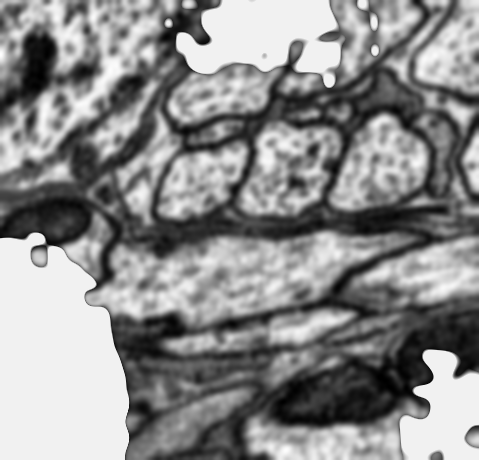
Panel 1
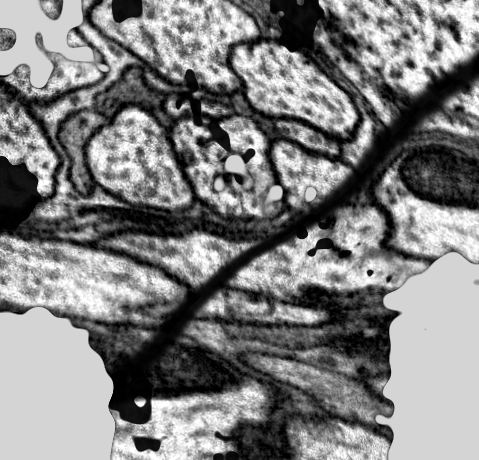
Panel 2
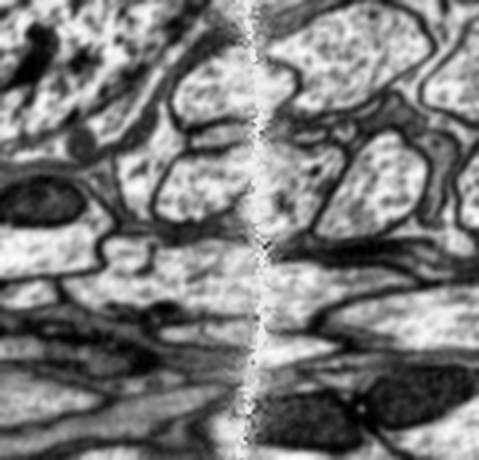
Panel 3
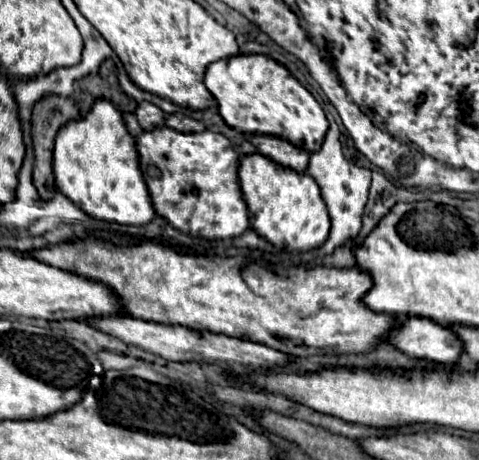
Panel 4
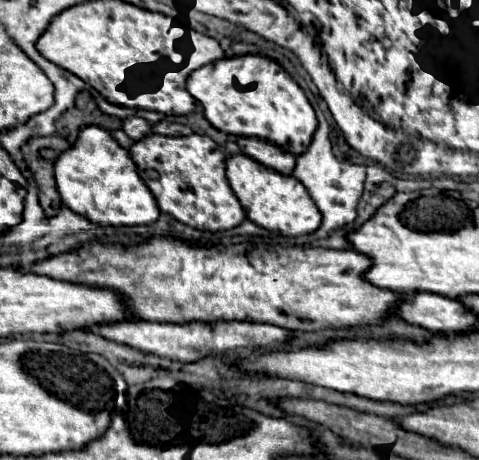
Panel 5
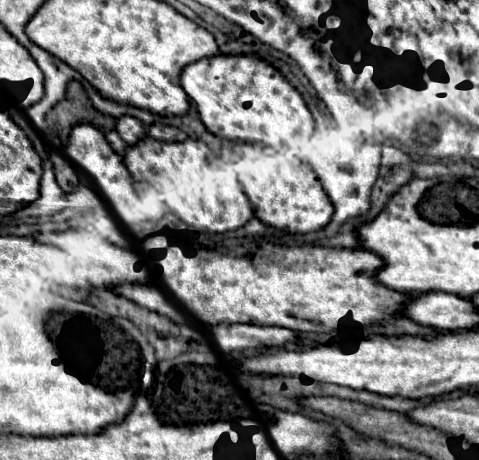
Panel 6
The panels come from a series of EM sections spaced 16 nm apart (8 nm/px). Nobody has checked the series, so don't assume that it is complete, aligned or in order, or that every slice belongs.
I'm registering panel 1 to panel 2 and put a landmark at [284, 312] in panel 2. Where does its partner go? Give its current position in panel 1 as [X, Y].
[205, 340]

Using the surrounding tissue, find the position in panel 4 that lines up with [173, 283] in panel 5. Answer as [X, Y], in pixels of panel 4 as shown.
[157, 285]

